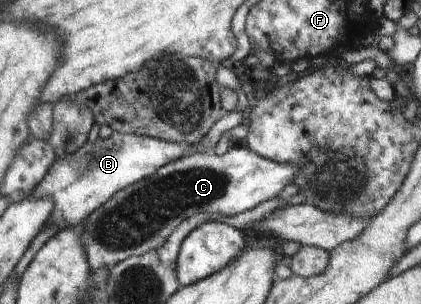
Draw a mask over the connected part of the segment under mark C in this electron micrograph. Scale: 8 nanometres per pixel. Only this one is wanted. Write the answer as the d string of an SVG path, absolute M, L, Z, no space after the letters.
M229 148L223 155L193 153L160 167L137 181L89 214L81 231L81 245L90 270L117 265L131 256L143 255L165 245L177 227L195 213L234 216L277 197L293 183L299 167L277 163L253 153L249 148Z

